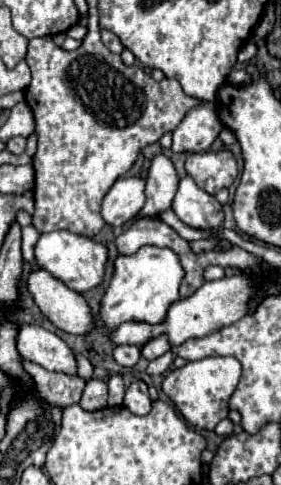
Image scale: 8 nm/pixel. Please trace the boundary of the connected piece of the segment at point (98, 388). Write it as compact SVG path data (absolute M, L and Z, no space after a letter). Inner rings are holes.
M91 379L85 385L85 391L83 391L83 397L81 397L79 405L85 411L105 409L107 407L107 383L105 381L99 381L99 379Z

